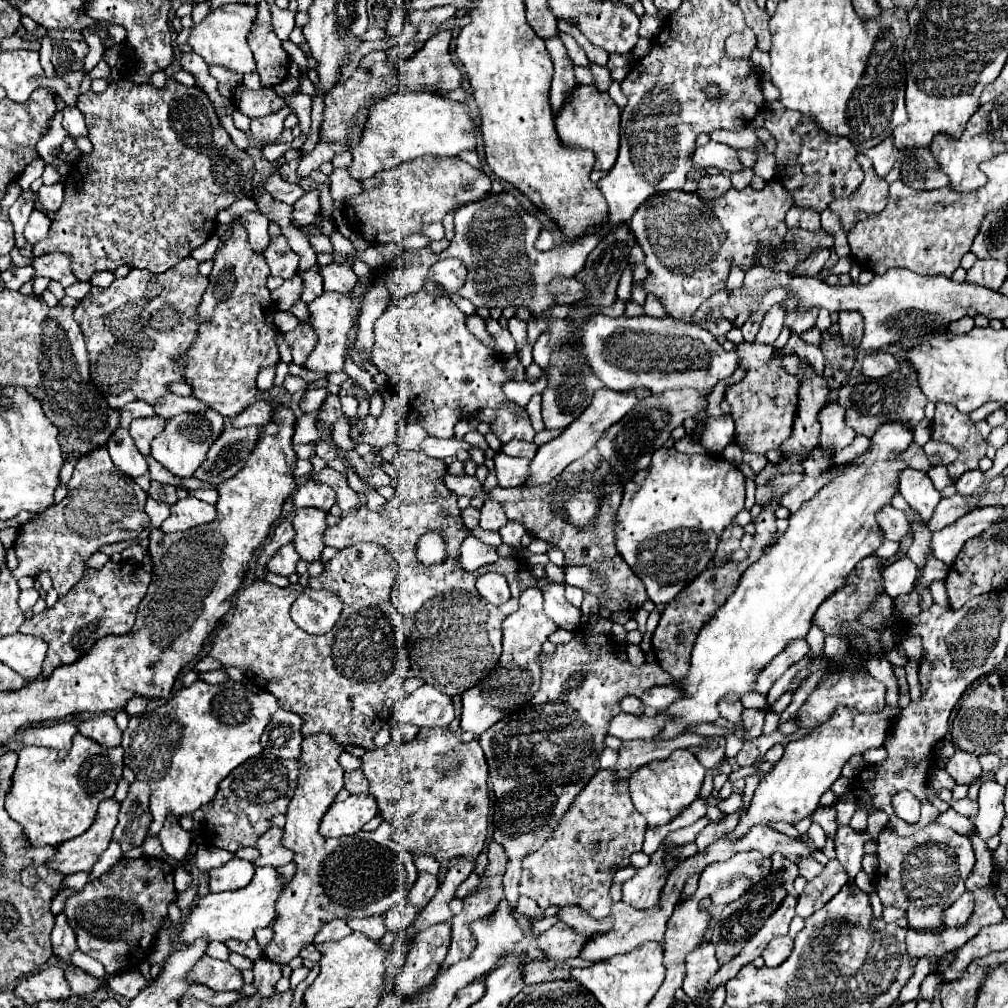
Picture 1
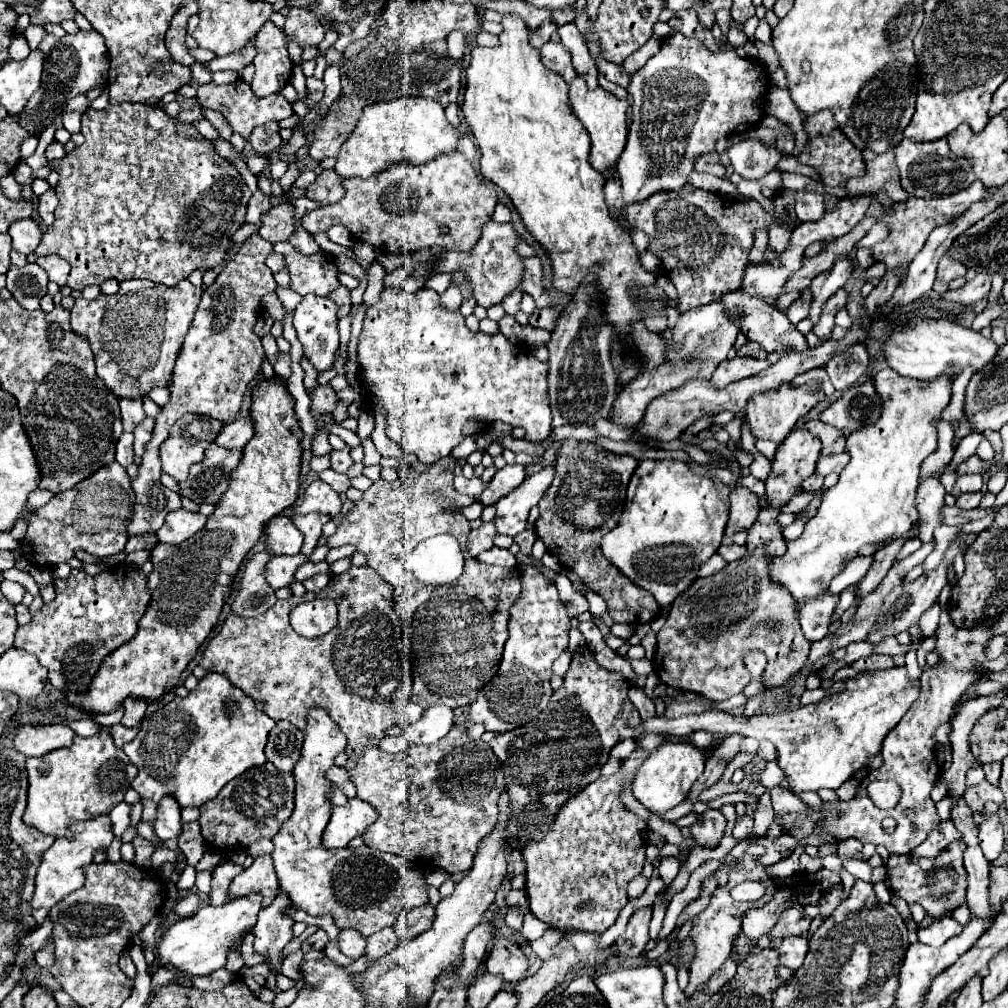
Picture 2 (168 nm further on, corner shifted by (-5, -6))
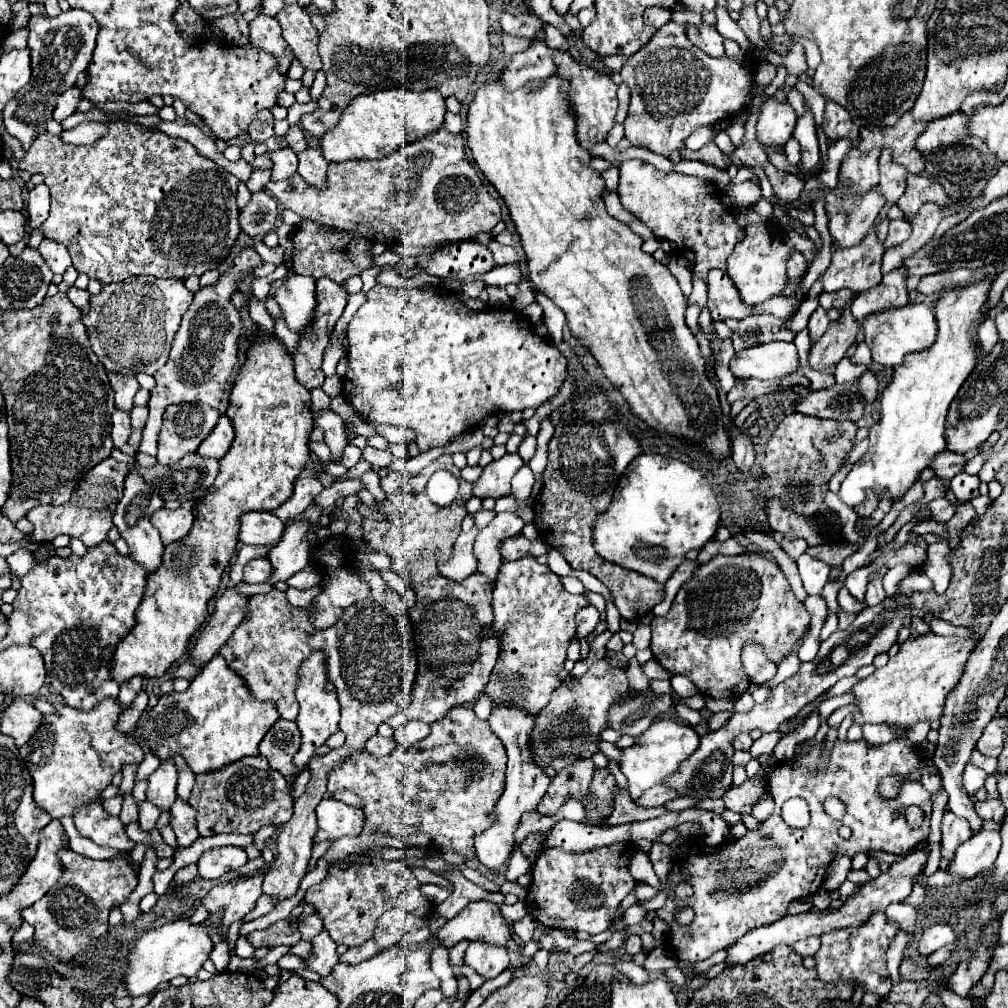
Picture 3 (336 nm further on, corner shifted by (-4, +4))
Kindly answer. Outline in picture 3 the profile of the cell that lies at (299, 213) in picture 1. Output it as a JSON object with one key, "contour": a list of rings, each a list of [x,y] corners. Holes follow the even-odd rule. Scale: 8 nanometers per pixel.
{"contour":[[[266,191],[252,193],[248,205],[240,209],[240,229],[248,237],[266,235],[268,231],[274,231],[278,219],[278,205],[274,197]]]}

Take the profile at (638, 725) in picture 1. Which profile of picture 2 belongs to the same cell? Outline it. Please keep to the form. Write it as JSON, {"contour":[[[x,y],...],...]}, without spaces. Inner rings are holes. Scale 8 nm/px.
{"contour":[[[893,667],[887,671],[873,671],[873,673],[859,673],[859,677],[853,677],[847,681],[845,693],[833,695],[829,699],[823,699],[813,705],[797,707],[789,705],[779,709],[779,715],[755,715],[755,717],[743,717],[743,715],[731,715],[727,711],[719,709],[709,709],[699,715],[683,715],[677,719],[667,719],[667,717],[651,717],[643,721],[643,733],[663,733],[673,739],[685,739],[693,731],[705,729],[711,733],[741,733],[745,737],[755,737],[755,739],[771,739],[775,747],[779,747],[779,767],[785,771],[785,781],[783,787],[789,789],[791,793],[799,795],[803,791],[819,791],[823,787],[827,789],[839,789],[847,779],[853,777],[853,773],[869,763],[869,759],[877,757],[881,753],[883,739],[887,733],[901,721],[901,717],[907,713],[911,703],[917,699],[919,693],[919,681],[909,685],[907,671],[905,667]]]}

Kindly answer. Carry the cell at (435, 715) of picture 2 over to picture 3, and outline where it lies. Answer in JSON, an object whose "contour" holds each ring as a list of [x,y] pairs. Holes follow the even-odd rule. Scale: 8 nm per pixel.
{"contour":[[[410,721],[406,727],[400,727],[394,731],[394,741],[396,747],[412,747],[418,741],[422,741],[424,737],[430,735],[430,725],[422,723],[422,721]]]}

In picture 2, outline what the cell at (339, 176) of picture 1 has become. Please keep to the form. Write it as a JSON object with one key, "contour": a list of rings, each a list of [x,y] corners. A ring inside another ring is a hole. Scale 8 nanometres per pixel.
{"contour":[[[333,169],[323,171],[317,181],[313,185],[307,187],[307,197],[319,201],[321,205],[329,205],[329,203],[337,203],[339,199],[343,199],[343,177],[337,175]]]}

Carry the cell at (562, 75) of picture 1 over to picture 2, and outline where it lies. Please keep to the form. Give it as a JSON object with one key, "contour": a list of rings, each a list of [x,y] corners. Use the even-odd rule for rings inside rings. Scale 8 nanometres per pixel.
{"contour":[[[553,41],[545,43],[541,47],[541,61],[547,69],[561,73],[567,83],[571,83],[577,77],[573,65],[571,65],[571,53],[561,43],[553,43]]]}

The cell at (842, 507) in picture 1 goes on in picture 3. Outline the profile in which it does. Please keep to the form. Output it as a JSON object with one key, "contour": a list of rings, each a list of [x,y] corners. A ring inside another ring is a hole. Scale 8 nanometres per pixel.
{"contour":[[[986,275],[982,281],[944,293],[934,303],[938,337],[928,349],[906,355],[904,363],[894,369],[892,383],[882,391],[882,417],[870,427],[870,447],[842,481],[838,497],[846,505],[852,507],[860,503],[866,497],[864,489],[874,489],[878,495],[888,489],[892,501],[896,501],[912,487],[912,483],[916,481],[920,471],[928,467],[932,457],[946,451],[944,419],[950,401],[956,397],[962,383],[976,367],[980,349],[978,339],[970,337],[970,331],[976,331],[988,317],[986,303],[990,287],[992,277]]]}

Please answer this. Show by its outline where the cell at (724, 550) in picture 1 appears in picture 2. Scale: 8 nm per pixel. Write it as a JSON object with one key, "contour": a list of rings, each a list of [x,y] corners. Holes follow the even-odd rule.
{"contour":[[[737,487],[735,491],[731,491],[731,515],[729,515],[729,523],[725,529],[725,537],[731,539],[737,531],[749,529],[759,513],[759,497],[753,495],[749,489],[745,487]]]}

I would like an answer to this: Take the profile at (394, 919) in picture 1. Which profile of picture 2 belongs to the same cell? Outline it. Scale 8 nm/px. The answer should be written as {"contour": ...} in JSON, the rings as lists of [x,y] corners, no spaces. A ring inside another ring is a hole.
{"contour":[[[387,927],[387,929],[381,929],[381,931],[373,933],[371,937],[367,937],[365,955],[375,961],[375,959],[391,953],[397,945],[399,945],[399,937],[395,935],[395,927]]]}

